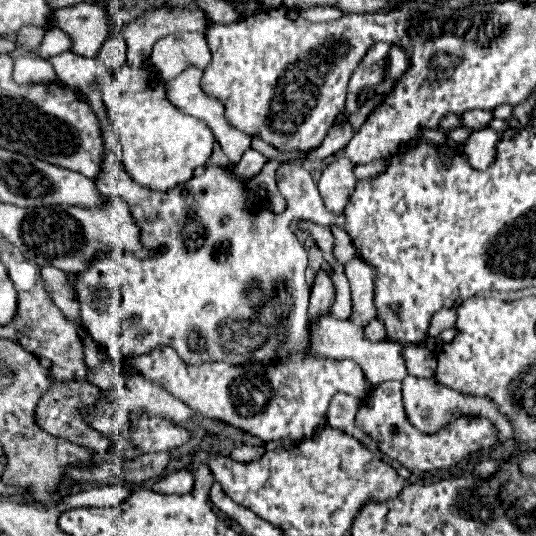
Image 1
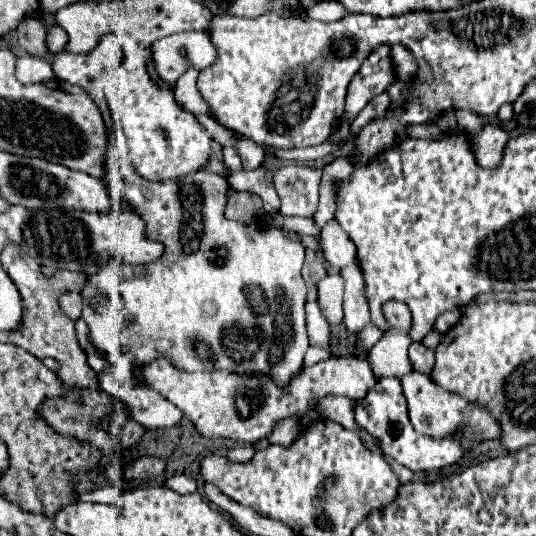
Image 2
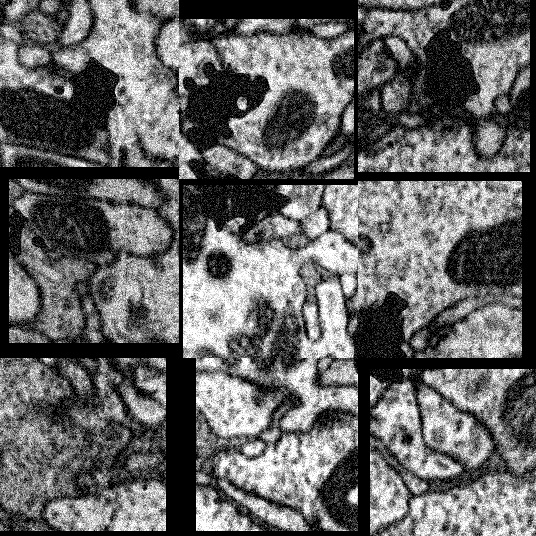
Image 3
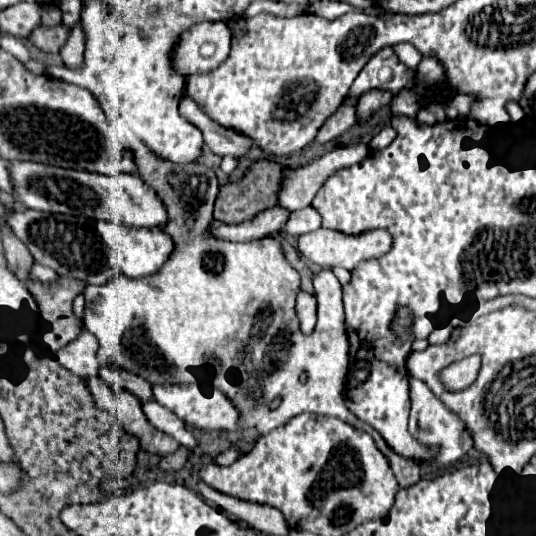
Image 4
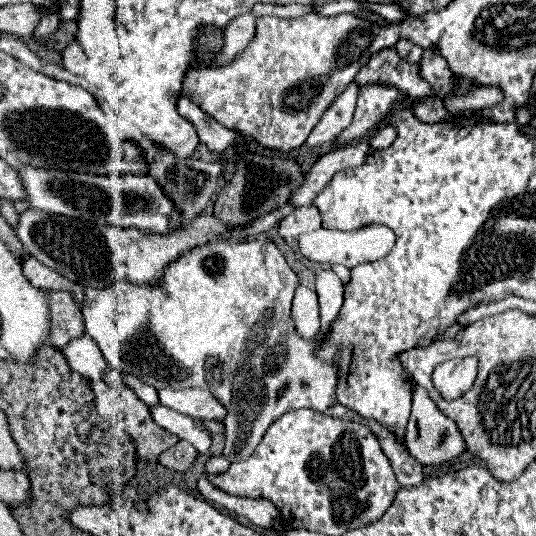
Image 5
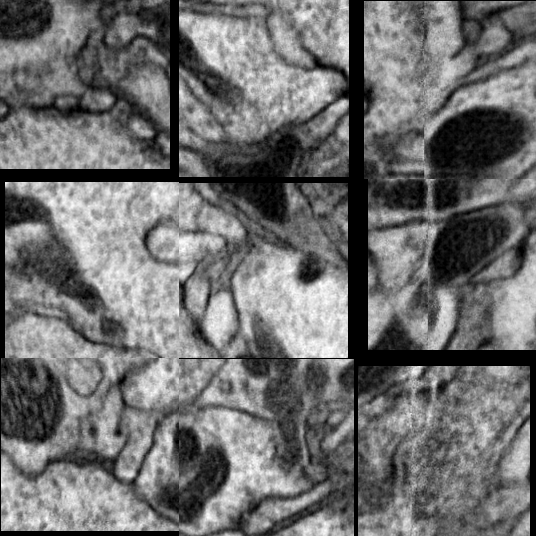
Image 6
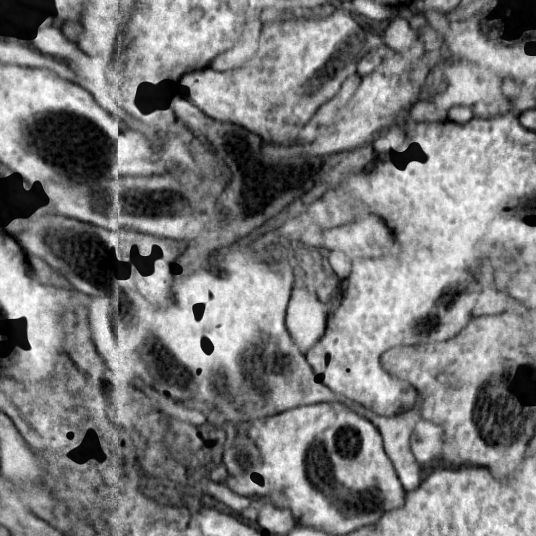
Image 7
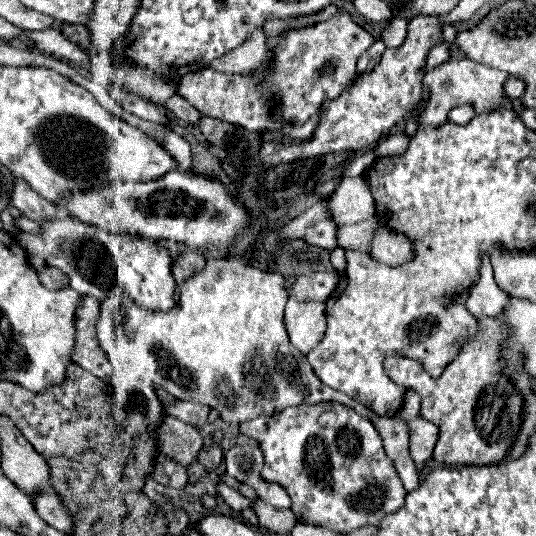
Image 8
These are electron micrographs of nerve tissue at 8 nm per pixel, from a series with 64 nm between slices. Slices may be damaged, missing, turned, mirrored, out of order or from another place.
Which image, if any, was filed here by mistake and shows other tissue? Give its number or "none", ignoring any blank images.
none

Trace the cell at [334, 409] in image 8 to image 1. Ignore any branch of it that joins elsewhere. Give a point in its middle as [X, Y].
[314, 491]

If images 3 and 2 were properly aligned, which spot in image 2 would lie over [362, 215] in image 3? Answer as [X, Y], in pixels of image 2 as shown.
[377, 213]

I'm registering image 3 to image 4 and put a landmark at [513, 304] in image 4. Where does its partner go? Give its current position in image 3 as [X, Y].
[498, 306]

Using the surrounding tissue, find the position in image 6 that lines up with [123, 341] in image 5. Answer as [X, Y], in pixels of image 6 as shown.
[422, 333]

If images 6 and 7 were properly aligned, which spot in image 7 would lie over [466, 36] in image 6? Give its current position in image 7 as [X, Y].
[75, 36]

